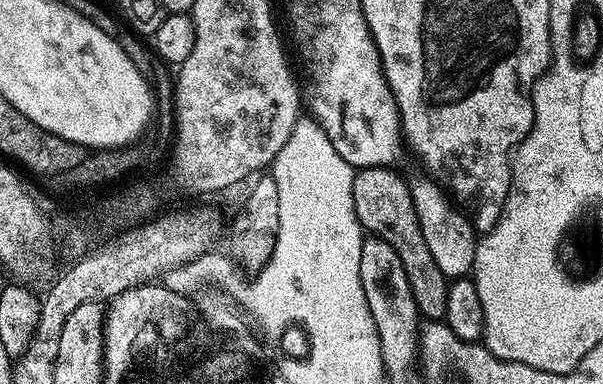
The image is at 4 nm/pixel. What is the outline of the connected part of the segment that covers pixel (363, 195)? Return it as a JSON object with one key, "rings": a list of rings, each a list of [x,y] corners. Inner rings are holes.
{"rings":[[[393,167],[386,168],[362,168],[354,175],[354,210],[356,217],[360,219],[361,229],[365,233],[382,238],[394,246],[402,266],[406,270],[406,278],[410,278],[410,290],[414,294],[414,302],[418,306],[421,317],[424,320],[443,321],[446,310],[446,294],[448,293],[449,277],[438,270],[434,257],[426,247],[426,237],[422,235],[422,226],[418,226],[418,214],[414,214],[414,202],[409,183],[403,180]]]}

